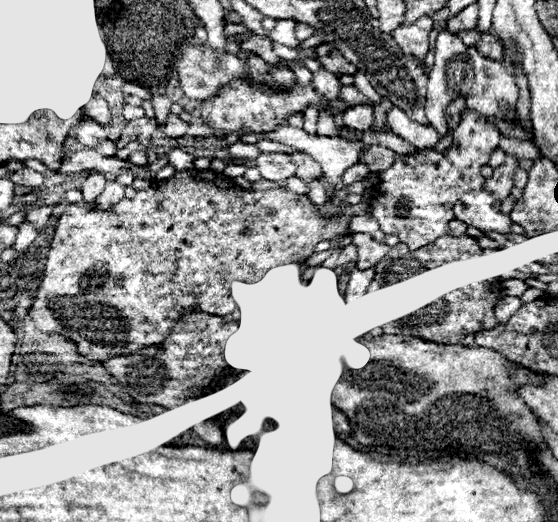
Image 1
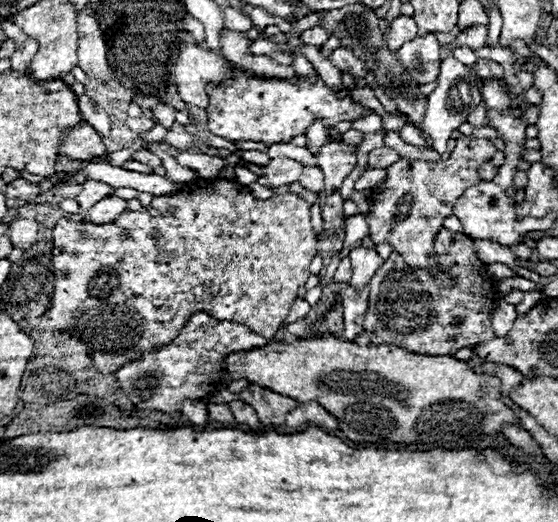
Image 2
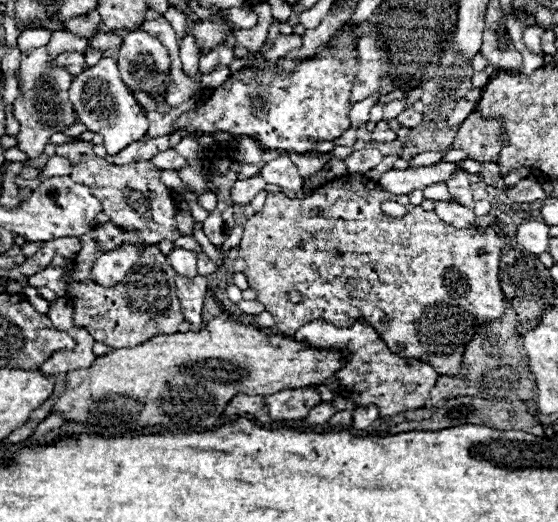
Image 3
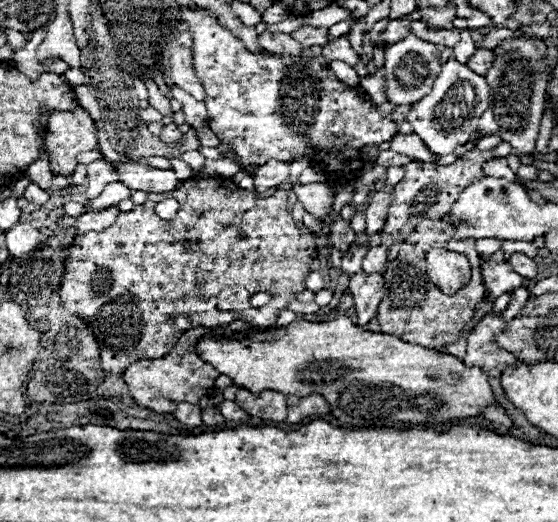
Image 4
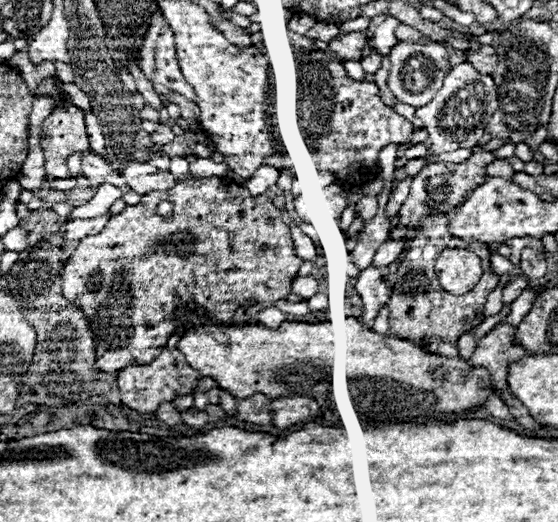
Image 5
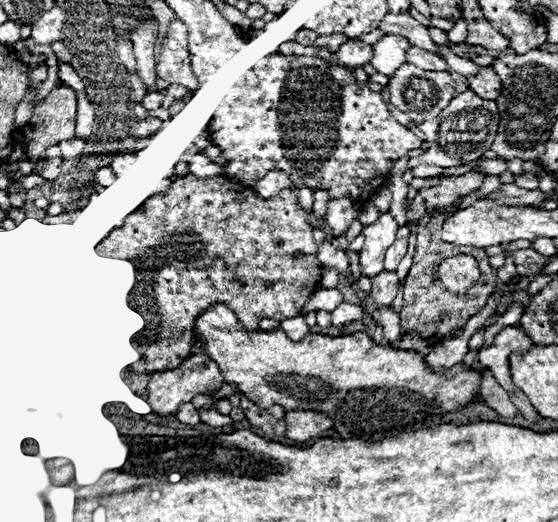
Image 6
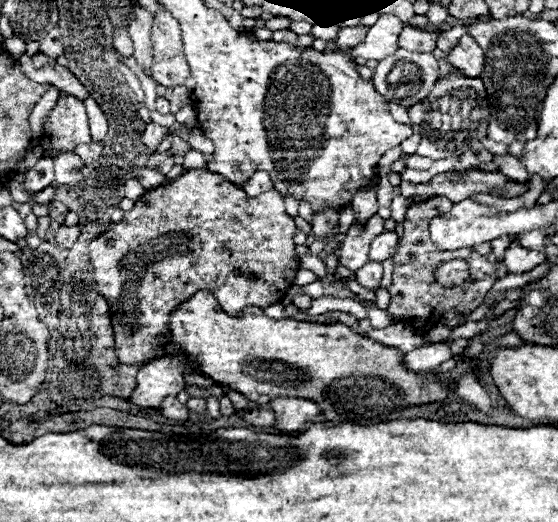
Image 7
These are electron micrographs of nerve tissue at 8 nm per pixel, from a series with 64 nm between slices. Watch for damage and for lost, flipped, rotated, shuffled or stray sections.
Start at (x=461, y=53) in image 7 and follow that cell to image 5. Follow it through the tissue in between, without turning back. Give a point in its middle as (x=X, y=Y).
(x=486, y=59)

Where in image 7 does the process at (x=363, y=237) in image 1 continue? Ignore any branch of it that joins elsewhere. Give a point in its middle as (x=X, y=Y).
(x=384, y=247)

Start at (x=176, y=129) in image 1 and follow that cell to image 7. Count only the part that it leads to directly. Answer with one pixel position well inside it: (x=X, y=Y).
(x=154, y=135)

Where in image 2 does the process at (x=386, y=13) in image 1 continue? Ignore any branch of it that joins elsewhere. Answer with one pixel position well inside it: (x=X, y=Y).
(x=404, y=28)

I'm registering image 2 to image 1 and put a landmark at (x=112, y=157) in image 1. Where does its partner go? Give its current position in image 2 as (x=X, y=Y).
(x=114, y=168)

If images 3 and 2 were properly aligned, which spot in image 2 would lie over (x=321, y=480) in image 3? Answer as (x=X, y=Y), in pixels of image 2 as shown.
(x=234, y=474)

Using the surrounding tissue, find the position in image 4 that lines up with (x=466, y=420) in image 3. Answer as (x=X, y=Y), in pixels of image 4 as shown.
(x=91, y=420)

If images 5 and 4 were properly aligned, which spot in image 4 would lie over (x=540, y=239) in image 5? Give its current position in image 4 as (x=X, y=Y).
(x=531, y=241)

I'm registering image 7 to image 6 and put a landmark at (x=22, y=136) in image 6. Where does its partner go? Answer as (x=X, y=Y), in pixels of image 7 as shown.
(x=40, y=144)

